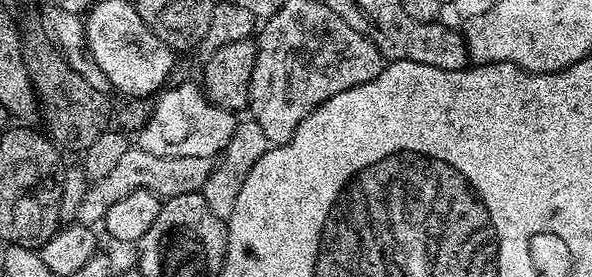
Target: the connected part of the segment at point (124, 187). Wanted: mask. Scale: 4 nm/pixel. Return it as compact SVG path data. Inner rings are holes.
M137 145L131 146L130 151L120 157L120 162L105 177L93 180L87 186L84 201L80 201L78 223L101 224L108 209L112 209L120 197L128 197L128 193L133 191L150 191L163 201L184 193L201 192L215 166L215 160L210 157L156 157L155 154L142 151Z

